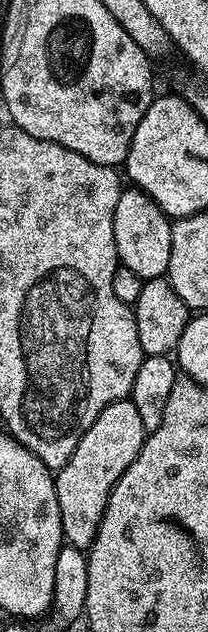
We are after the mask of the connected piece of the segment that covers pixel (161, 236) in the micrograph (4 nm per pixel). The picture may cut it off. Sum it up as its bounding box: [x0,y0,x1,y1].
[113,188,171,280]

